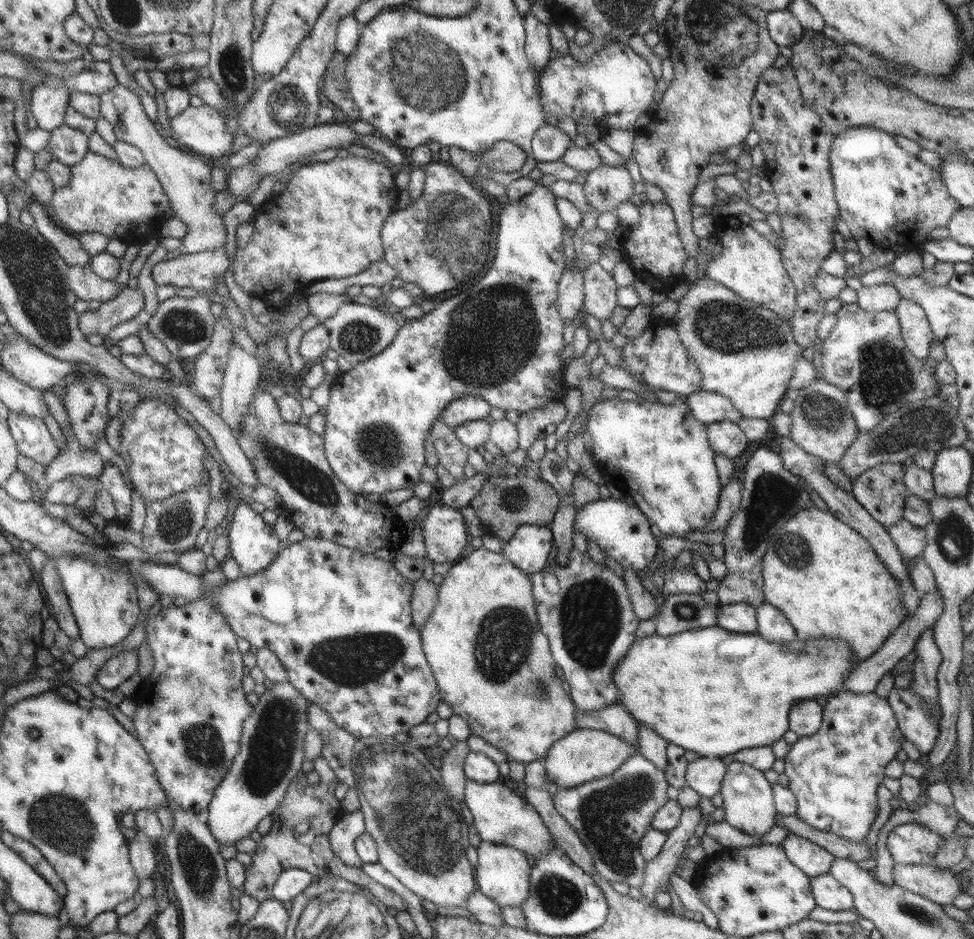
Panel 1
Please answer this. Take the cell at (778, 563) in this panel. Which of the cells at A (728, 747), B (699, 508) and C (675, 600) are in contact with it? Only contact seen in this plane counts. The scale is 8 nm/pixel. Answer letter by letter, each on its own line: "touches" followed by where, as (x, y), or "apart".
A: touches (833, 637)
B: apart
C: apart

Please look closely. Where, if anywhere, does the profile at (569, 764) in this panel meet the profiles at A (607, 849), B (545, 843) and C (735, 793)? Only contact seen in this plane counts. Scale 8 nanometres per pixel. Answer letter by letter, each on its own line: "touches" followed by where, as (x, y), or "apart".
A: touches (597, 778)
B: apart
C: apart

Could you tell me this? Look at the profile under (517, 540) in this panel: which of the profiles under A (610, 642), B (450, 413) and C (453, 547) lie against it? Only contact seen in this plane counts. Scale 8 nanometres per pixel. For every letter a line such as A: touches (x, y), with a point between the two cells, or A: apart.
A: touches (539, 570)
B: apart
C: apart

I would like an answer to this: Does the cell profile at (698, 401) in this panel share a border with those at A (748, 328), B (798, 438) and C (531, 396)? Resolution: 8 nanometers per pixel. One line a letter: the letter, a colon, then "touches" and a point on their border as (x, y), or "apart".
A: touches (724, 397)
B: apart
C: apart

